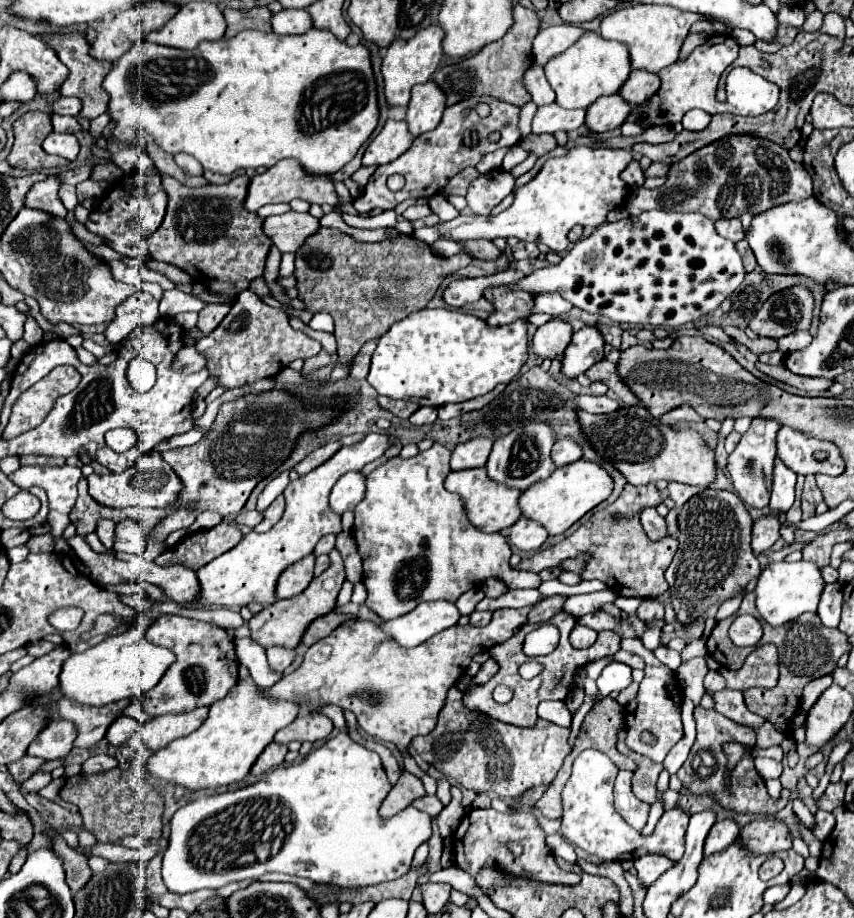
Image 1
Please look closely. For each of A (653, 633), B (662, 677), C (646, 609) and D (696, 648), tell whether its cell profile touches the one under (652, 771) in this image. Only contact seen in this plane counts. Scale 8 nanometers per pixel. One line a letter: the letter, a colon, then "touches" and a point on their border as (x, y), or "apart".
A: apart
B: touches (636, 751)
C: apart
D: apart

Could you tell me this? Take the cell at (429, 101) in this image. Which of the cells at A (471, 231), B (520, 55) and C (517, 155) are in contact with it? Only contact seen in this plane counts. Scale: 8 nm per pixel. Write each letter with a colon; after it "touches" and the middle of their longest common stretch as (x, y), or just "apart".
A: apart
B: touches (441, 90)
C: apart

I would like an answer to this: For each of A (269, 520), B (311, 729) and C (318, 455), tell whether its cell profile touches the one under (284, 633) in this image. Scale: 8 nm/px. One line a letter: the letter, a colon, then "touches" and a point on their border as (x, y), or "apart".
A: apart
B: apart
C: apart

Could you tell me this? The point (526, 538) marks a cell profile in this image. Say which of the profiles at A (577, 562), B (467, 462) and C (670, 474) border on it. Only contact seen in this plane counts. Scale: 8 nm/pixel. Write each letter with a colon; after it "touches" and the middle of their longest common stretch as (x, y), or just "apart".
A: apart
B: apart
C: apart

